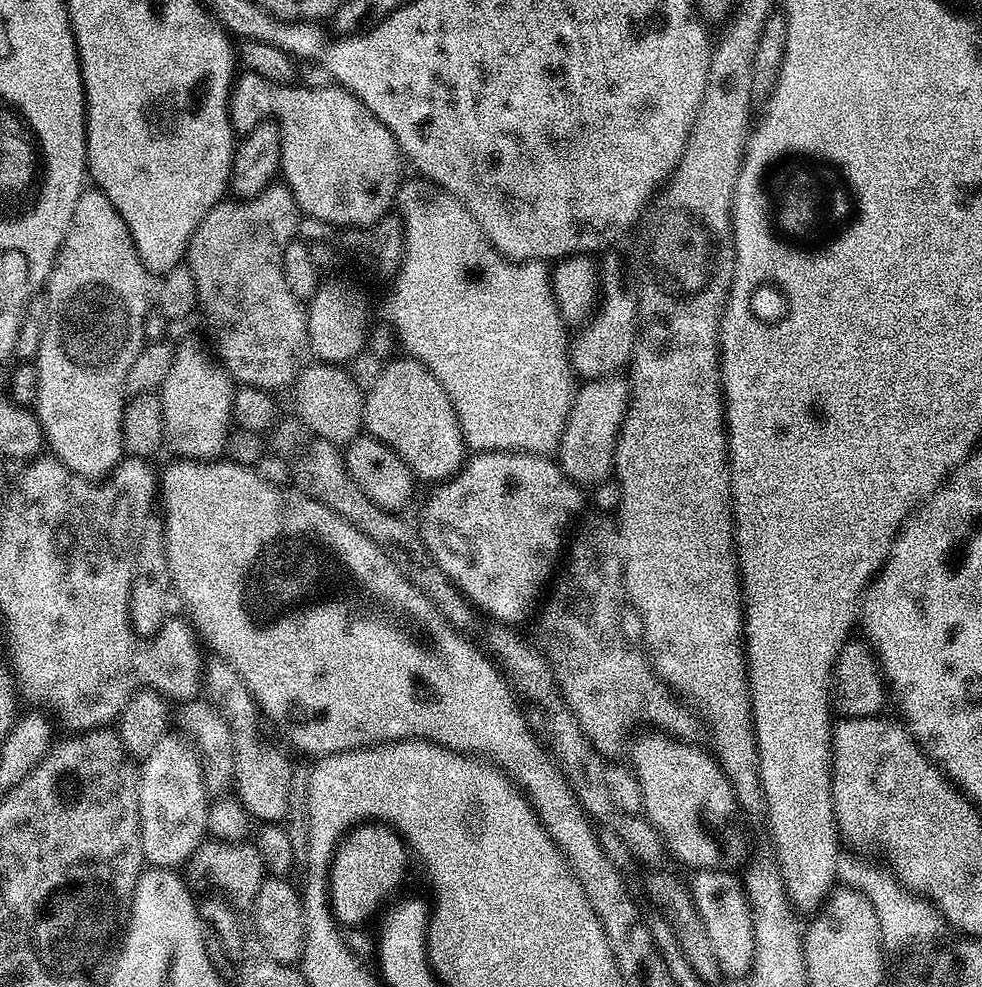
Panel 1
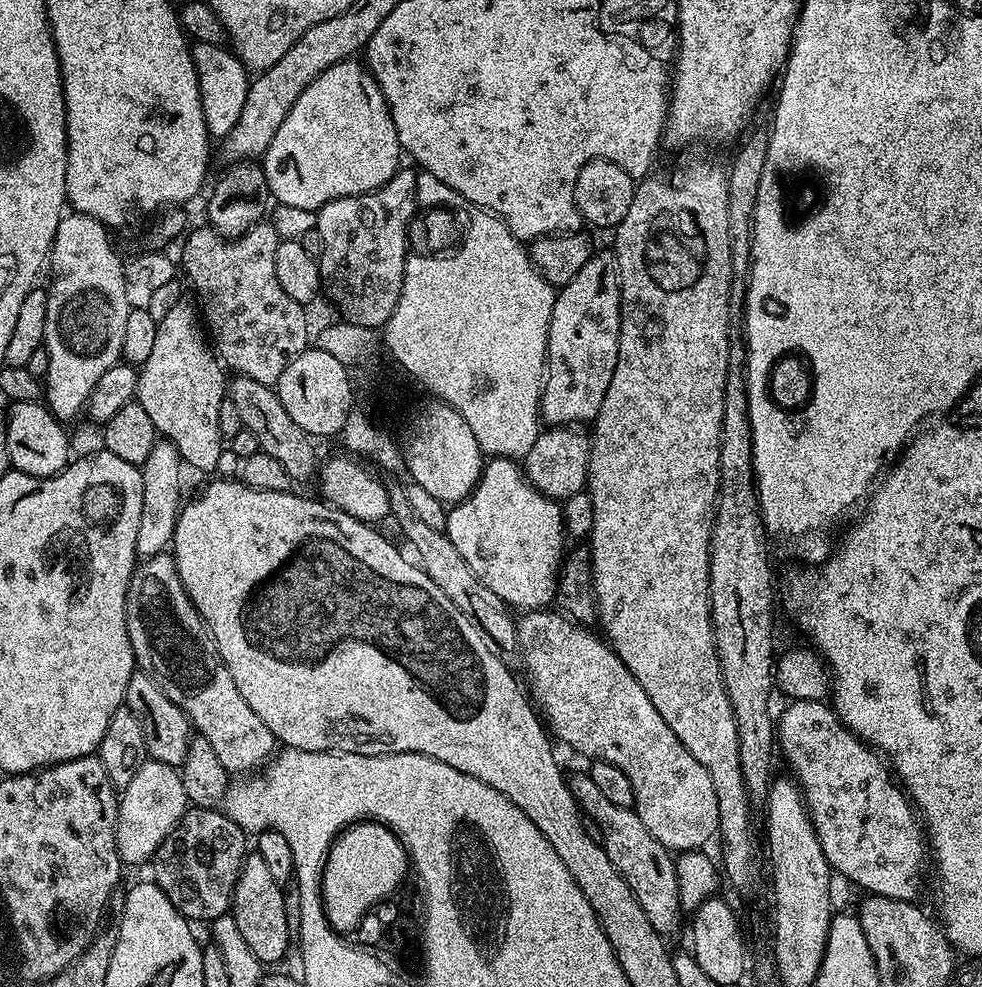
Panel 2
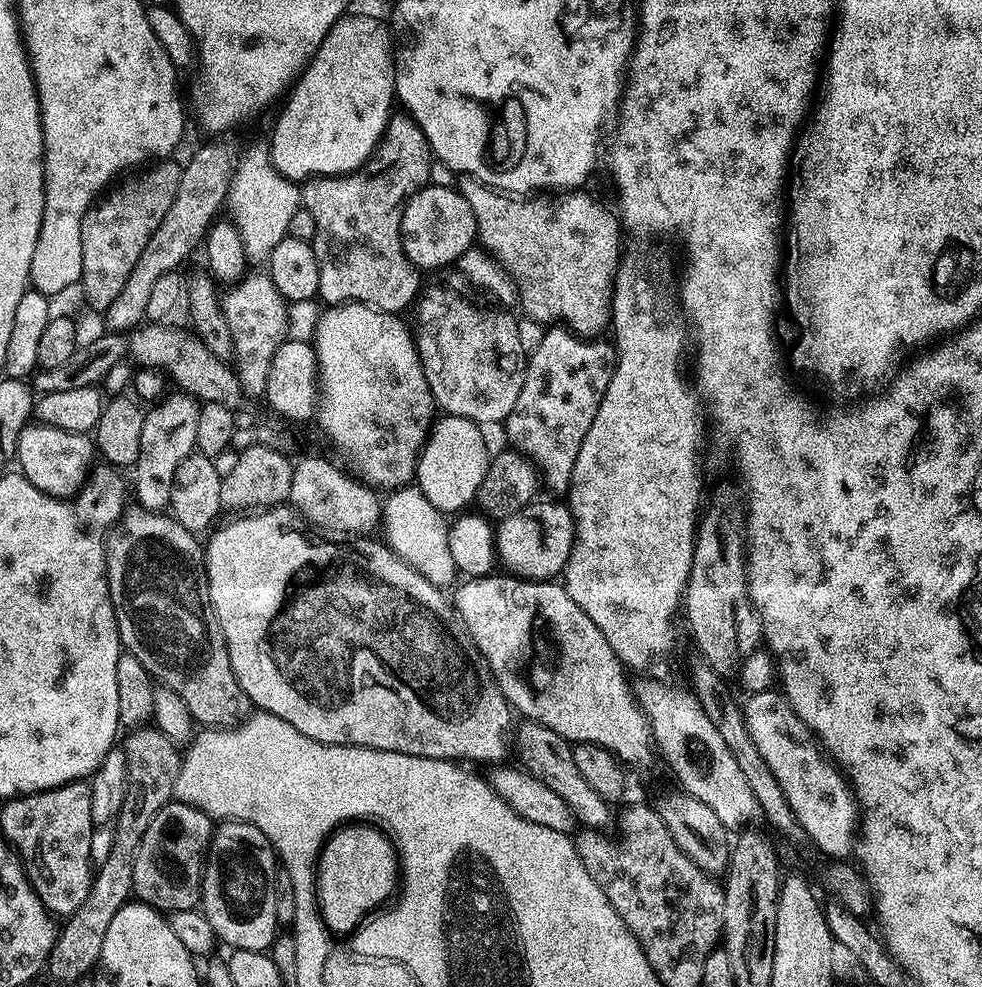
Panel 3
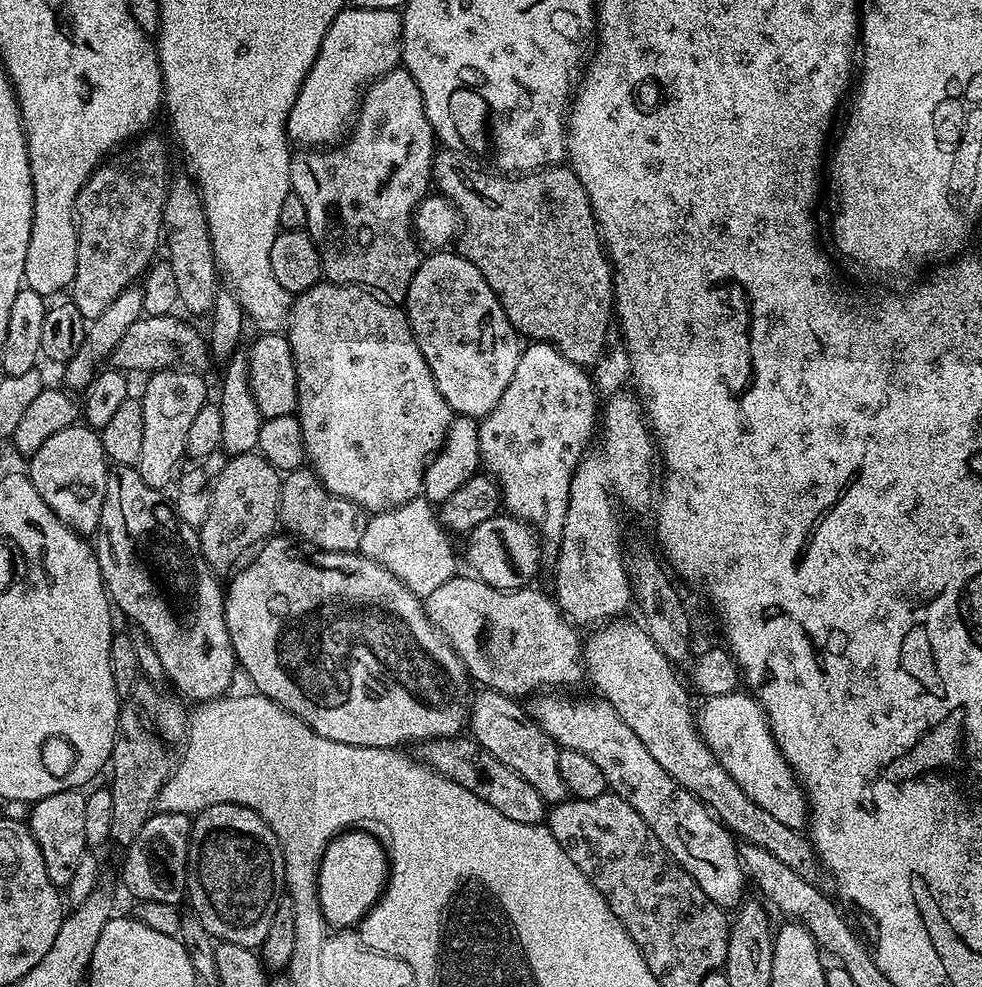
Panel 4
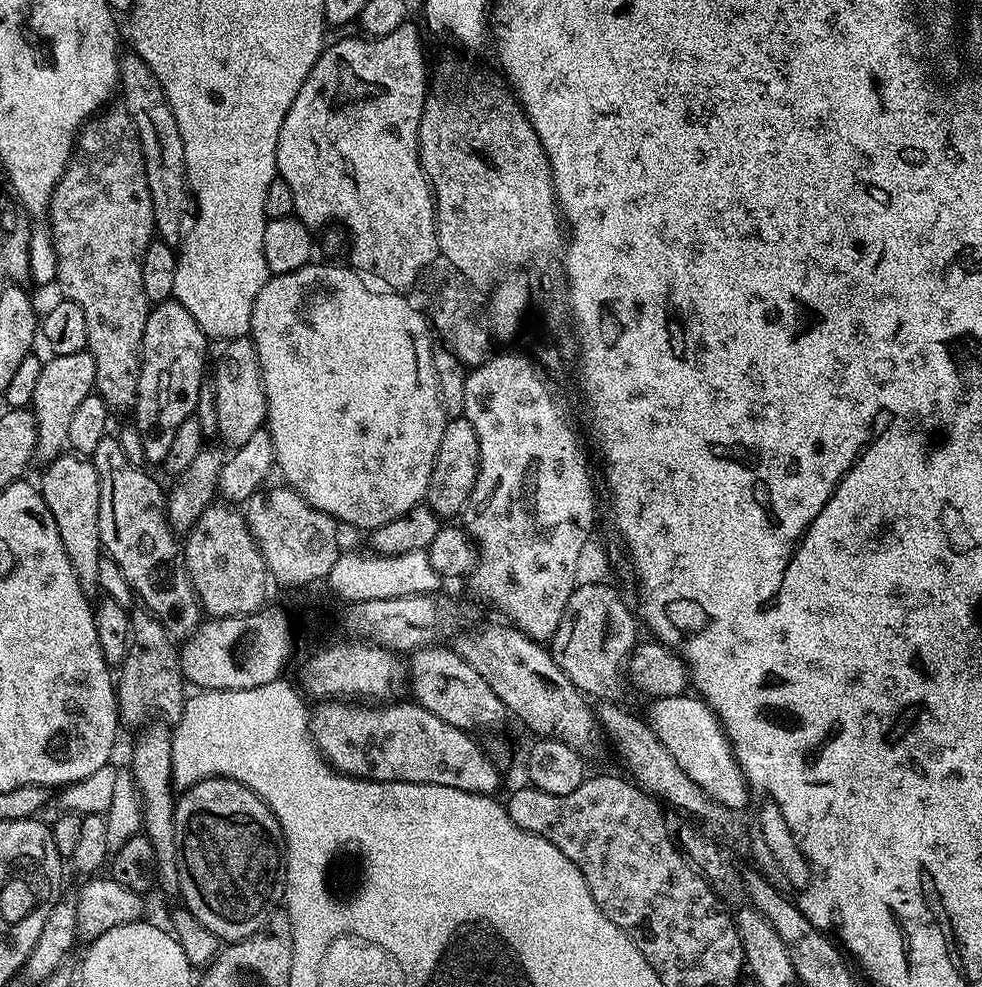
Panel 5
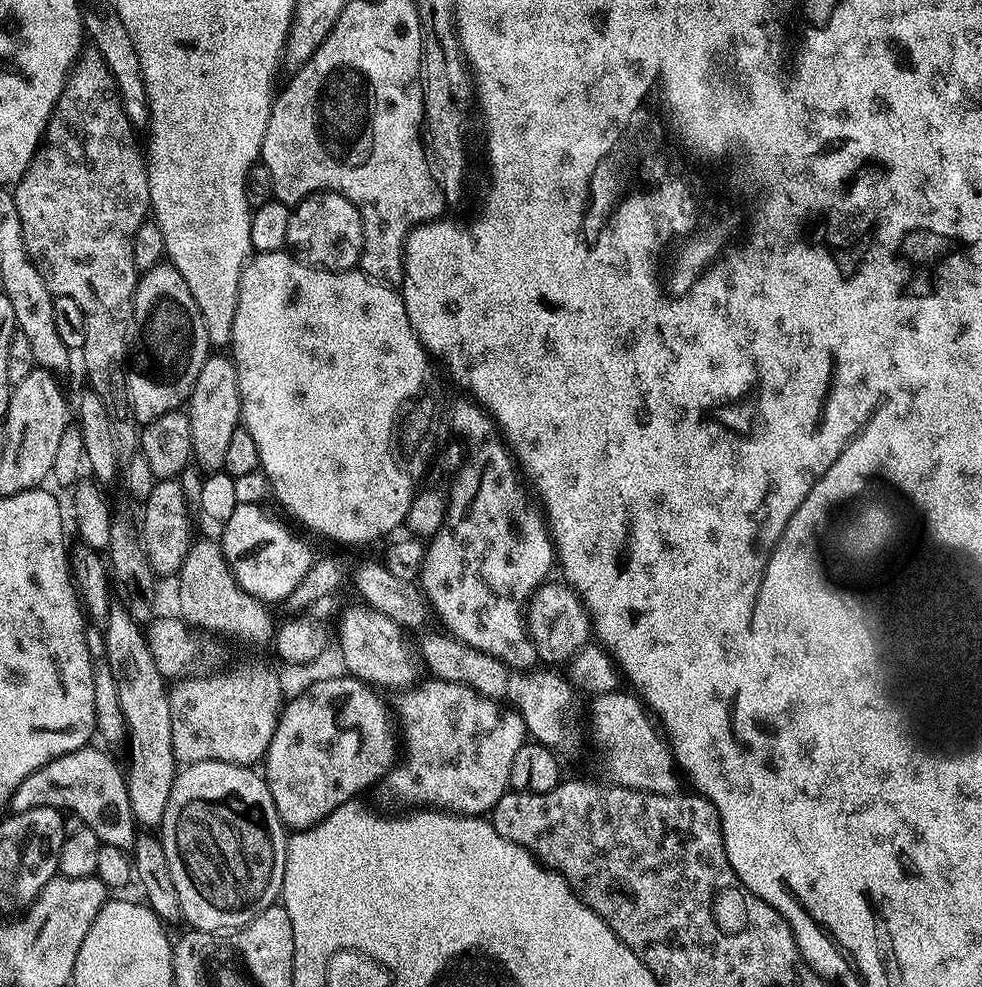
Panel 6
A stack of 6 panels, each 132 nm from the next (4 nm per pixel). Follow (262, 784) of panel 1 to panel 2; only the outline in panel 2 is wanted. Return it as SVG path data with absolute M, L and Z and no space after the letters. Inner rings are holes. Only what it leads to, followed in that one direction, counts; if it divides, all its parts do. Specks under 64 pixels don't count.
M161 554L141 559L132 569L126 594L126 628L130 634L137 669L154 678L166 698L170 698L170 702L177 704L187 714L193 729L204 736L206 742L210 742L214 754L218 754L218 762L222 762L225 770L230 774L252 774L256 772L255 768L263 769L277 751L278 741L266 722L262 722L262 718L250 710L246 698L238 694L238 686L234 686L234 678L230 678L230 670L226 670L226 662L222 662L216 643L208 633L208 623L200 617L200 611L194 606L190 594L186 594L186 586L182 584L175 559L171 555Z

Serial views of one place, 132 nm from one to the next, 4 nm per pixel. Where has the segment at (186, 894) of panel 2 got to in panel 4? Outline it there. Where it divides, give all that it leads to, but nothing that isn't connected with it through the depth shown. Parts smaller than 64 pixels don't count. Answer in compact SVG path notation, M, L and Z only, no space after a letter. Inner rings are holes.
M161 812L148 817L138 830L131 844L127 845L124 856L124 884L136 895L137 901L166 902L179 905L185 899L188 890L188 847L192 833L192 816L183 816L181 812Z

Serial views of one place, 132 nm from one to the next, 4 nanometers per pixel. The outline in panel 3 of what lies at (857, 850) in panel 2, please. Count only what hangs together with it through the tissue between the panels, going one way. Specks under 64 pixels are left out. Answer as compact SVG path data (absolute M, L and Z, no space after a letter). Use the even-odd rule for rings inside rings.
M769 690L753 692L748 699L742 706L746 730L754 746L758 746L762 762L766 762L774 778L778 778L778 786L782 786L794 818L802 822L802 830L810 834L825 857L836 862L847 861L852 847L858 844L858 801L845 773L826 755L816 733L798 718L787 696Z

